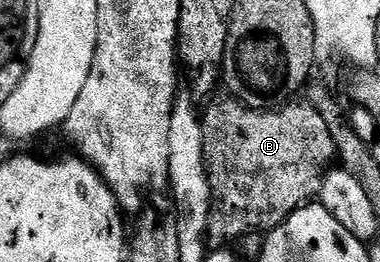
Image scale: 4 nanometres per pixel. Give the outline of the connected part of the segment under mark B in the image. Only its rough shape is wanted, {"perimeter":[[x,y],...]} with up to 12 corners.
{"perimeter":[[311,104],[200,116],[206,234],[269,233],[338,151]]}

